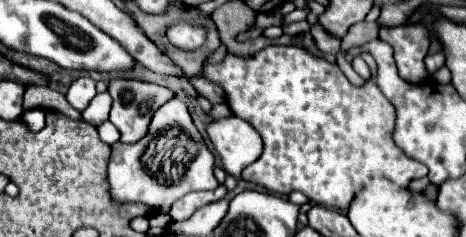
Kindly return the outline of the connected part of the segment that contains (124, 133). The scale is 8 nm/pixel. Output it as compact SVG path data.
M113 80L109 84L109 94L113 98L113 106L111 106L111 122L115 124L115 128L121 132L121 142L139 142L147 132L149 132L149 124L151 118L155 114L155 110L165 104L169 98L173 98L173 92L157 86L157 84L147 84L147 82L137 82L137 80Z

